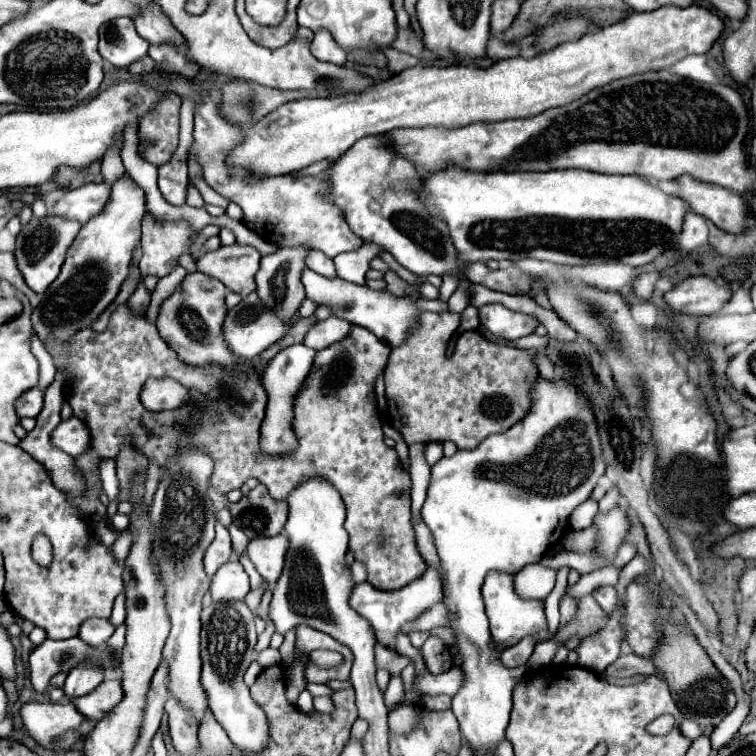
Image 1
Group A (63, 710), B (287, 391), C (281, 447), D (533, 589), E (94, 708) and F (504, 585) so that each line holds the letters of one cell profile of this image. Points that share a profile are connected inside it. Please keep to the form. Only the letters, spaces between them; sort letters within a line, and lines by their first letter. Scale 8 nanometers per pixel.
A
B C
D
E
F

